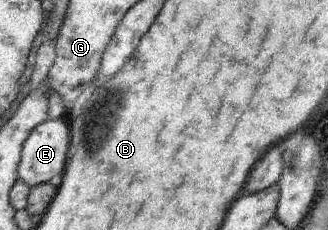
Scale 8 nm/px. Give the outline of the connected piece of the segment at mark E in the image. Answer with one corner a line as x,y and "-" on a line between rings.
59,117
38,125
23,145
23,157
19,165
19,179
32,188
50,183
56,175
63,175
71,145
71,126

